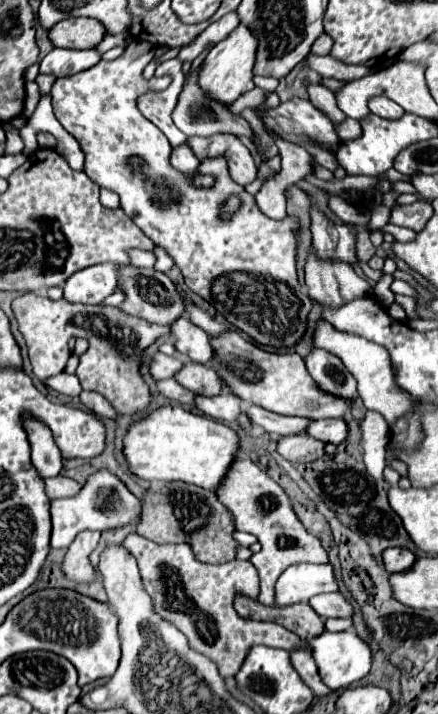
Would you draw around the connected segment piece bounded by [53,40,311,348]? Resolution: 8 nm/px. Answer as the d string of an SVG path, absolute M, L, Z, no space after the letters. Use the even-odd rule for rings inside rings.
M133 40L123 58L115 62L99 62L91 70L79 72L71 78L55 80L53 84L53 112L61 126L81 144L85 154L85 174L97 182L101 188L117 192L121 198L121 208L125 214L143 230L147 238L151 238L157 246L161 246L181 268L185 284L195 294L203 296L219 314L227 318L229 324L249 334L255 342L263 346L293 346L305 332L305 320L311 310L309 294L297 282L295 268L295 228L299 226L297 218L271 220L267 218L255 198L245 192L243 186L235 184L227 170L227 158L215 156L205 158L199 164L199 174L213 174L217 180L211 188L199 188L191 184L191 178L179 170L175 170L169 162L171 144L163 138L161 130L155 130L137 108L139 94L149 91L162 91L171 83L170 76L152 77L145 80L139 74L139 66L147 66L155 56L155 46L149 42ZM237 194L243 200L243 206L235 212L233 218L221 220L221 202L229 196Z

